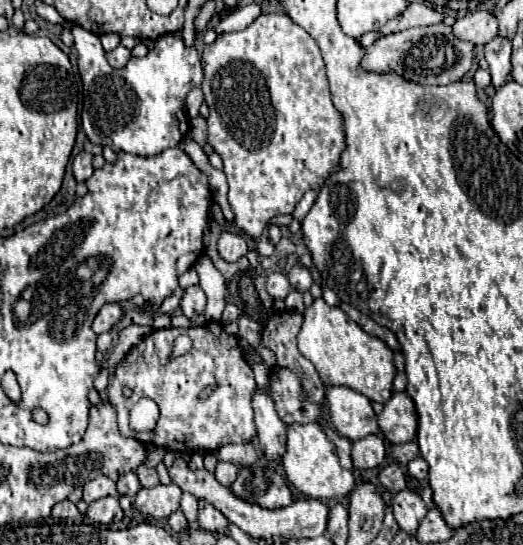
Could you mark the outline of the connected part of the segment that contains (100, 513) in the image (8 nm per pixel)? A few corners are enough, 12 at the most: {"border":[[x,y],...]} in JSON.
{"border":[[119,498],[91,502],[87,516],[99,524],[121,520]]}

